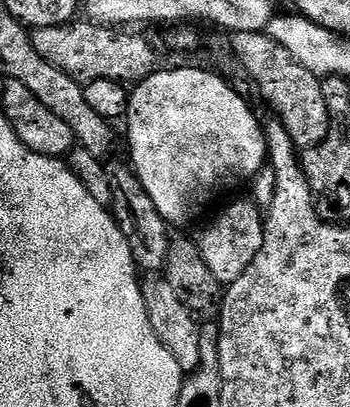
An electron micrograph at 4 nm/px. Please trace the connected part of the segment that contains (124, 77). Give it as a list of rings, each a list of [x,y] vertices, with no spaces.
[[[75,19],[60,27],[40,27],[30,33],[32,43],[52,67],[64,71],[79,83],[96,79],[112,79],[123,83],[145,81],[159,68],[158,53],[150,41],[137,37],[134,31],[96,25],[89,19]]]

